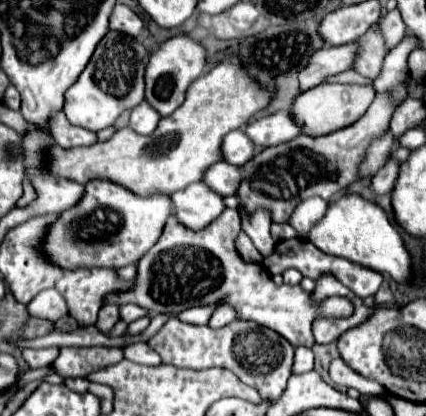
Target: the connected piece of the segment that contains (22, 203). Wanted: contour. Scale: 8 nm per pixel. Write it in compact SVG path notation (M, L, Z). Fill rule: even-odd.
M25 177L23 179L23 195L17 201L17 207L27 207L31 201L35 201L37 199L37 191L35 191L35 187L31 185L31 181L29 181L29 177Z

